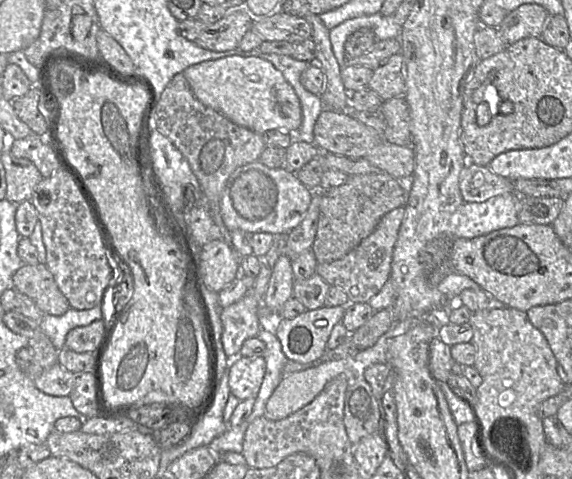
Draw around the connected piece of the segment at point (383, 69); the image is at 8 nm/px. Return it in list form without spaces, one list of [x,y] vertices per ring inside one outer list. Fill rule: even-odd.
[[[396,53],[382,63],[373,72],[368,87],[382,100],[404,96],[404,60],[401,53]]]

